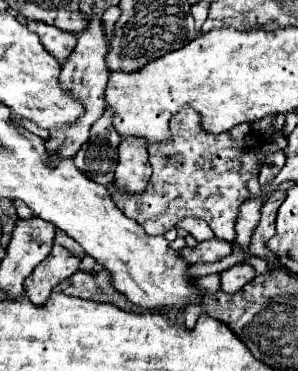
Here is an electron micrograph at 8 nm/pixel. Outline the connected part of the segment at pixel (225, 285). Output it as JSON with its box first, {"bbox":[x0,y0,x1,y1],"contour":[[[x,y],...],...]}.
{"bbox":[221,265,255,293],"contour":[[[233,265],[231,269],[221,273],[221,289],[227,293],[235,293],[253,277],[255,277],[255,269],[251,265]]]}

